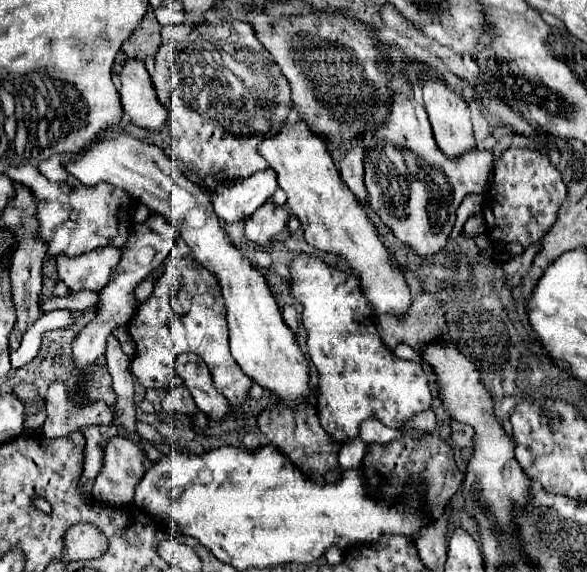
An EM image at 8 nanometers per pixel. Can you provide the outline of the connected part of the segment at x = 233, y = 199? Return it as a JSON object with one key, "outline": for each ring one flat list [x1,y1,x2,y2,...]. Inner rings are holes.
{"outline":[[267,168,263,172,255,172,243,182,219,184,217,190,211,192,211,202,221,220,239,222,249,218,263,202,267,202,277,188,275,170]]}

